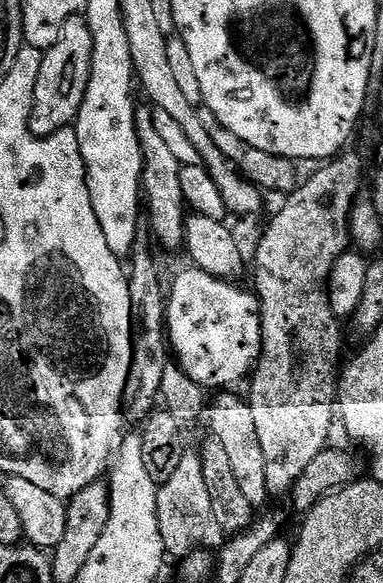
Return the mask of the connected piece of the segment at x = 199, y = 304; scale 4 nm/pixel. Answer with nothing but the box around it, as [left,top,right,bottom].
[166,269,262,389]

